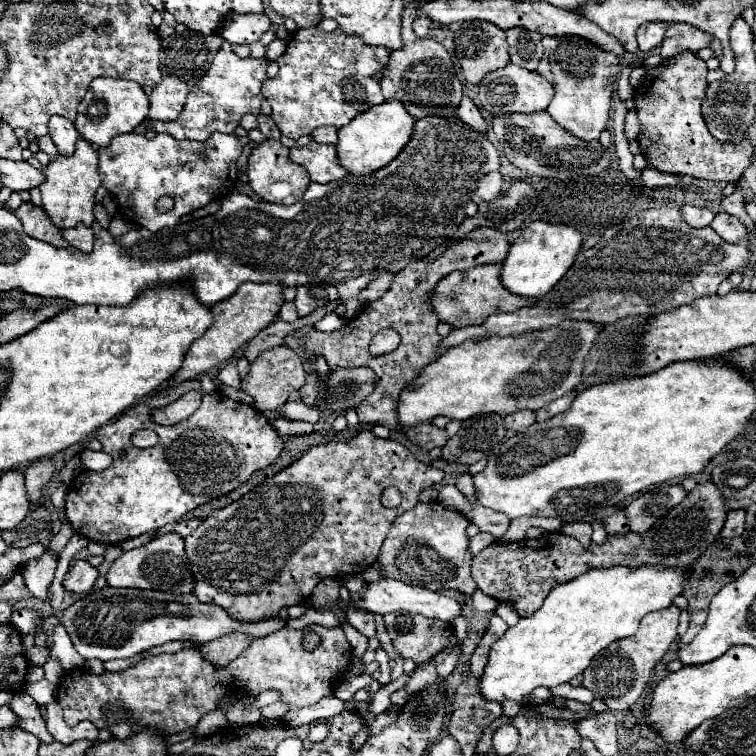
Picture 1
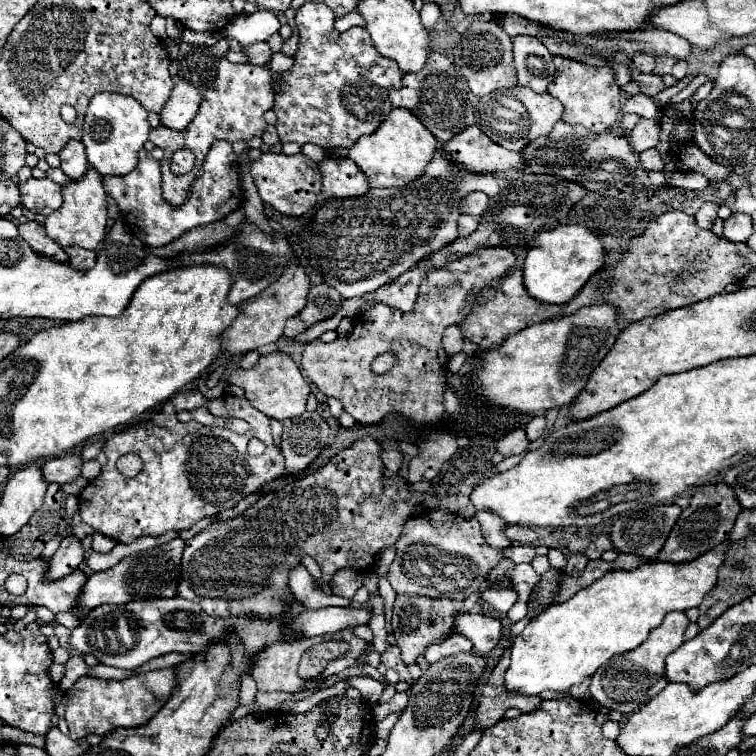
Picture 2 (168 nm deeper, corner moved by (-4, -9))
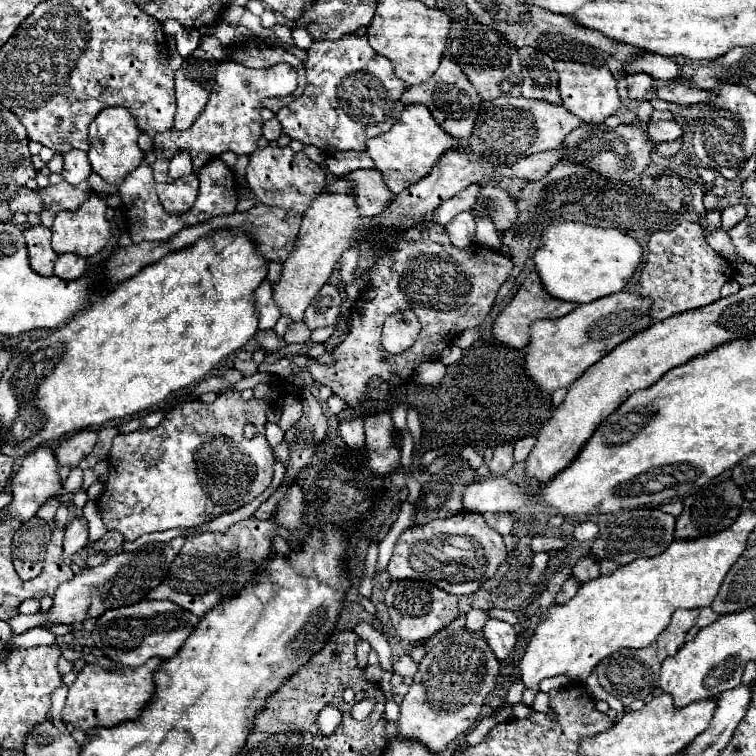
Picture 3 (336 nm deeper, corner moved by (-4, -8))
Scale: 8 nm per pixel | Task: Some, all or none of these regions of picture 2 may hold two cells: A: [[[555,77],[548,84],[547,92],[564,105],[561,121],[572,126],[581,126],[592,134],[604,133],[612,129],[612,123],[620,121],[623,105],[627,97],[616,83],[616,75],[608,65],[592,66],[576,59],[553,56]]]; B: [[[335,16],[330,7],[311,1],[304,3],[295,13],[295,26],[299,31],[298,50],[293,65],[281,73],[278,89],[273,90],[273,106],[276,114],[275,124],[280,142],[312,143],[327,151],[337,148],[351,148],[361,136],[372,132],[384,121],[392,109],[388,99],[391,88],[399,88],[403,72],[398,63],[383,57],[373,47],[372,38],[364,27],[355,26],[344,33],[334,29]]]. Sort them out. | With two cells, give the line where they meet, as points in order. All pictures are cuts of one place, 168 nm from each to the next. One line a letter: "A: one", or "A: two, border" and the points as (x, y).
A: one
B: one

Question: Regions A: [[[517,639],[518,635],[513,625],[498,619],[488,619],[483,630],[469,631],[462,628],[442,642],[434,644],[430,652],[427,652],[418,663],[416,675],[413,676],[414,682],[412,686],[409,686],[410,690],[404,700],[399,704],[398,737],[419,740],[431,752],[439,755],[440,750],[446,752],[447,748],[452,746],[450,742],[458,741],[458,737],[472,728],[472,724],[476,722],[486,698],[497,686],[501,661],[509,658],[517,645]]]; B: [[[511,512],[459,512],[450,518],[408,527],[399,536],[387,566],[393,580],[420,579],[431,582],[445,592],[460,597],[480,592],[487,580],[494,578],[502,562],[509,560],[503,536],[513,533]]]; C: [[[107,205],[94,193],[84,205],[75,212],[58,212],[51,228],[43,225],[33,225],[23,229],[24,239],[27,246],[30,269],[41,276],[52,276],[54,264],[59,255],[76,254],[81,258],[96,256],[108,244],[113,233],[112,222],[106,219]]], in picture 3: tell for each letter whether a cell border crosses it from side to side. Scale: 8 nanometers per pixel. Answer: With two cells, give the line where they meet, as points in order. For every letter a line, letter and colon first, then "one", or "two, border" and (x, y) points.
A: two, border (483, 630), (482, 636), (500, 661)
B: two, border (483, 514), (484, 519), (502, 536)
C: two, border (51, 228), (51, 249), (59, 254)

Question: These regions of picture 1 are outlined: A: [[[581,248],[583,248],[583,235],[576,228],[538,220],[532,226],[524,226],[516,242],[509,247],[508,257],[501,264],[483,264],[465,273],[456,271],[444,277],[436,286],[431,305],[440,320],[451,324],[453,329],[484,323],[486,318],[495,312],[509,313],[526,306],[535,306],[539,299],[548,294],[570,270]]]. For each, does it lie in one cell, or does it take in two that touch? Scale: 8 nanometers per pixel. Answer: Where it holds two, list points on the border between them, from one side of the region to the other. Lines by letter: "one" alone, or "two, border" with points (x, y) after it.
A: two, border (501, 264), (500, 281), (507, 289), (521, 296), (538, 299)

